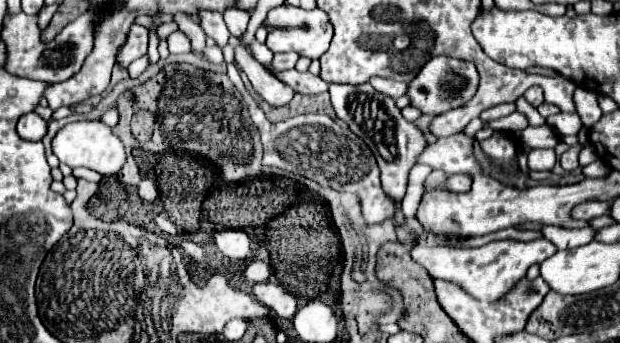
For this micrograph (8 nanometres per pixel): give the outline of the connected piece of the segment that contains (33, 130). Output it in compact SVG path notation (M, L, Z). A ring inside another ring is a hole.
M26 113L18 121L18 135L28 141L40 141L46 135L46 121L36 113Z

